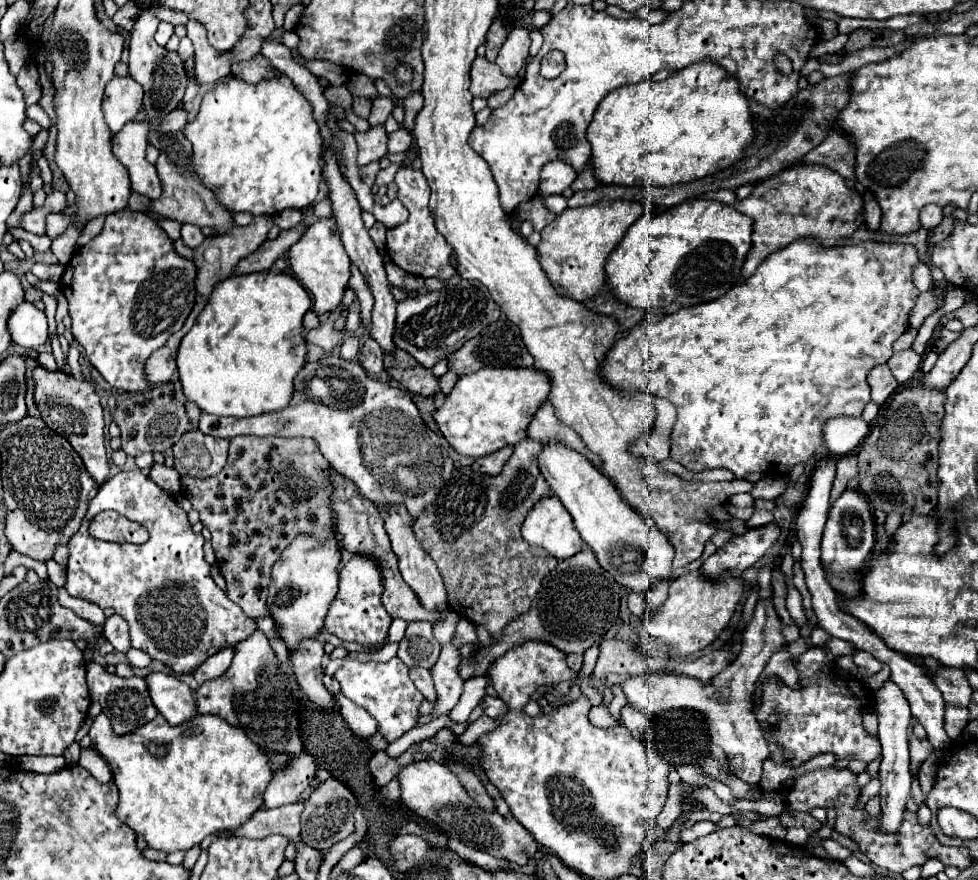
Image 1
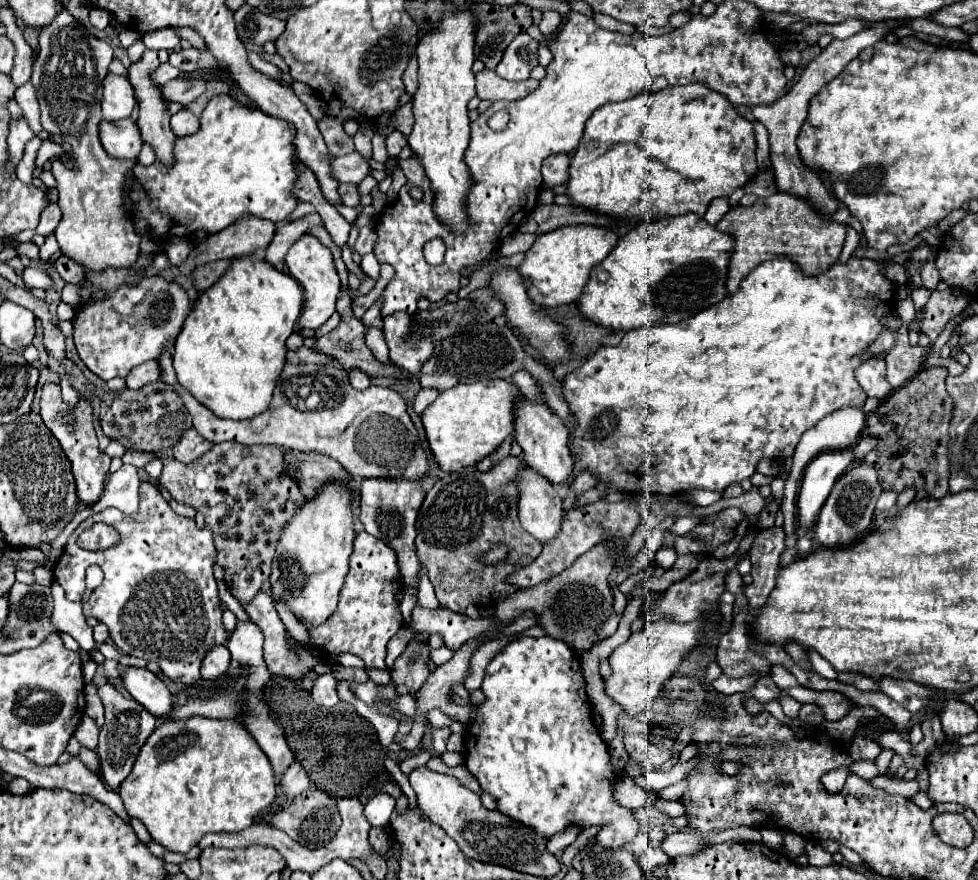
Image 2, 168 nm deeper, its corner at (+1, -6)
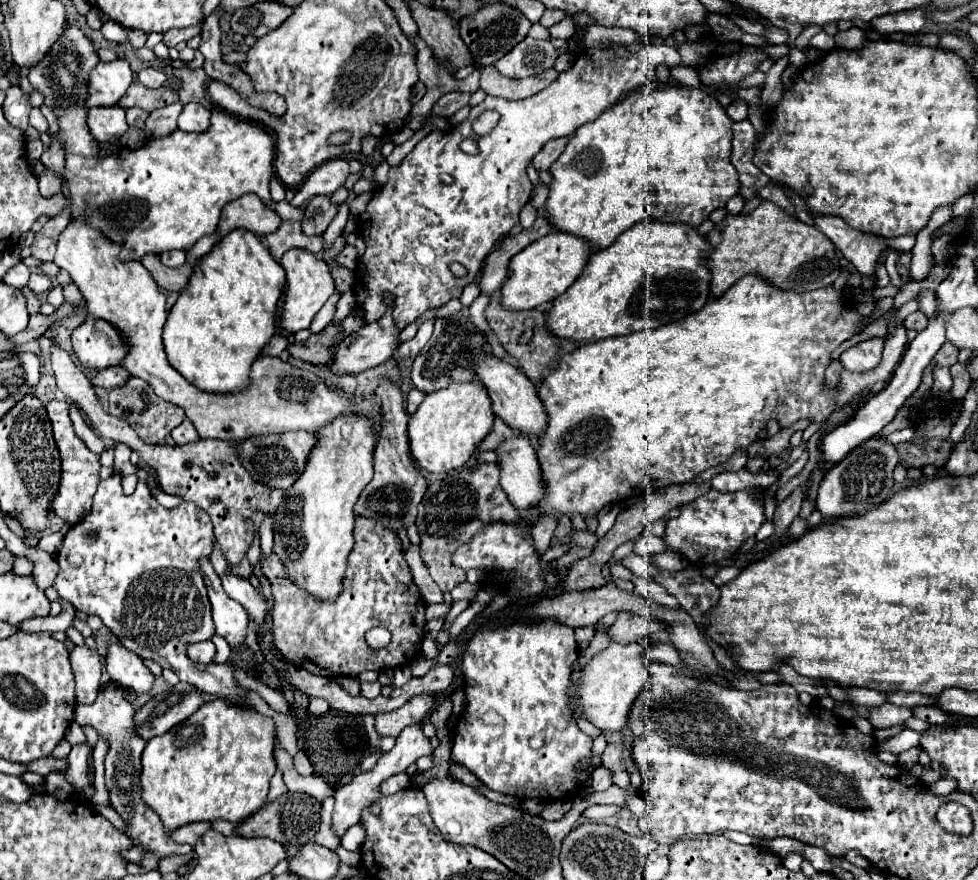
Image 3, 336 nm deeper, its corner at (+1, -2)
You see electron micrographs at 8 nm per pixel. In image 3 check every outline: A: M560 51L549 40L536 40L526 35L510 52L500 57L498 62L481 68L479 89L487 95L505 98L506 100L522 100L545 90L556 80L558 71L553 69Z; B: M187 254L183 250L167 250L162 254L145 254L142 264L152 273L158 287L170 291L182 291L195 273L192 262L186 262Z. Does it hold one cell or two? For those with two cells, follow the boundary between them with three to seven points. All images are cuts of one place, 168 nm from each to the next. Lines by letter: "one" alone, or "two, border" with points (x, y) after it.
A: two, border (494, 65), (503, 75), (513, 78), (552, 69)
B: two, border (160, 255), (160, 260), (169, 267), (177, 267), (185, 261)

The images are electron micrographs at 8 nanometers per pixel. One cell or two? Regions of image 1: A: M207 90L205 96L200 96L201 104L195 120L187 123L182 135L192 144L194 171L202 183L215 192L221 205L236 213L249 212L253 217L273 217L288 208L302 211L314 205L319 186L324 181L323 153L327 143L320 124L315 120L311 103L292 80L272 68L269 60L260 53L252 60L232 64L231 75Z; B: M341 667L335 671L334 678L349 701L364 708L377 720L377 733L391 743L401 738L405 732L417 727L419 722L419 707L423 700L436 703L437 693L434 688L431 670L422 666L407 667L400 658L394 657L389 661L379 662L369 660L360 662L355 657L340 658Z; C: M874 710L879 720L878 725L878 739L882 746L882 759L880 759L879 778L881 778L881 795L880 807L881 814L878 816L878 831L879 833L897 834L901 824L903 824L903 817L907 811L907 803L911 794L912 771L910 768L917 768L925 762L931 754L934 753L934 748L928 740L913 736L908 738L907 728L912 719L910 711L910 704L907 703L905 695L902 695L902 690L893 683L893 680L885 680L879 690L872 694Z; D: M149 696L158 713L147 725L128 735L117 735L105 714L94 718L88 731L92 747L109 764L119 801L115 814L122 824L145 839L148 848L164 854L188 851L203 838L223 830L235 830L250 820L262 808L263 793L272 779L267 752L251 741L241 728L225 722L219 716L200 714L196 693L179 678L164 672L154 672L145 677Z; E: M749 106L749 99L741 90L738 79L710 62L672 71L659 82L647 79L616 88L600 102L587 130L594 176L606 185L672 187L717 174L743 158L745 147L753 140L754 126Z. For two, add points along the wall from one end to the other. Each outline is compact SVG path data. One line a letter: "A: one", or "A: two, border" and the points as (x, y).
A: two, border (272, 68), (271, 76), (258, 82), (247, 82), (231, 74)
B: two, border (408, 667), (407, 673), (410, 681), (426, 698)
C: two, border (909, 738), (907, 743), (910, 767)
D: two, border (157, 713), (170, 725), (177, 725), (200, 714)
E: one

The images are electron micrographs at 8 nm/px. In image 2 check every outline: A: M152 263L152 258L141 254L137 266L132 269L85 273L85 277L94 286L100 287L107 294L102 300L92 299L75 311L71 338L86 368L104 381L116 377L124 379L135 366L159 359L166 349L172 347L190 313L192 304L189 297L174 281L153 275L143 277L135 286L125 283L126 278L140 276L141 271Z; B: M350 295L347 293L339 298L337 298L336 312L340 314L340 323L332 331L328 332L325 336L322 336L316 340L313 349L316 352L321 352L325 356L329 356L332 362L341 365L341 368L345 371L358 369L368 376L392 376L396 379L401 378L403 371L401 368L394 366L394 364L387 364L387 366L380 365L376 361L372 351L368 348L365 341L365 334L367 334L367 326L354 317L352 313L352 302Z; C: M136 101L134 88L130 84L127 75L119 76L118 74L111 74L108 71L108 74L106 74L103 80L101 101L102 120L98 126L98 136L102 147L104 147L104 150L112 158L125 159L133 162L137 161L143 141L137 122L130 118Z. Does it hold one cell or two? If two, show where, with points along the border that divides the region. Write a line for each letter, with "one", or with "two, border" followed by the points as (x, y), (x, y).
A: one
B: one
C: two, border (129, 117), (122, 117), (119, 120), (102, 119)

